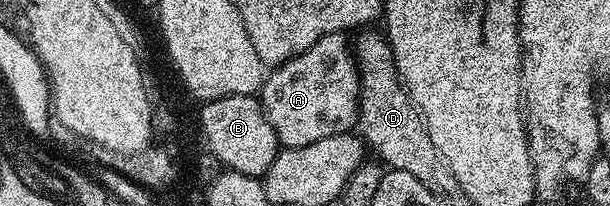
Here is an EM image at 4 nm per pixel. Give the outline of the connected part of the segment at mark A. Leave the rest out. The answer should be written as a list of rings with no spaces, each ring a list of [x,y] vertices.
[[[350,25],[328,29],[316,45],[288,61],[265,84],[266,110],[286,143],[303,143],[359,122],[365,64],[364,50],[358,45],[354,31]]]

